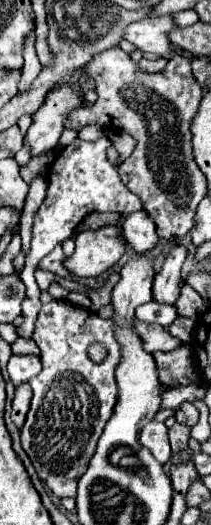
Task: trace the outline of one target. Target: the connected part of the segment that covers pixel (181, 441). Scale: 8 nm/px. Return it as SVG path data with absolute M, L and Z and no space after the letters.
M174 424L170 428L170 444L172 444L172 450L178 452L182 448L188 446L188 438L190 438L190 428L186 424Z

